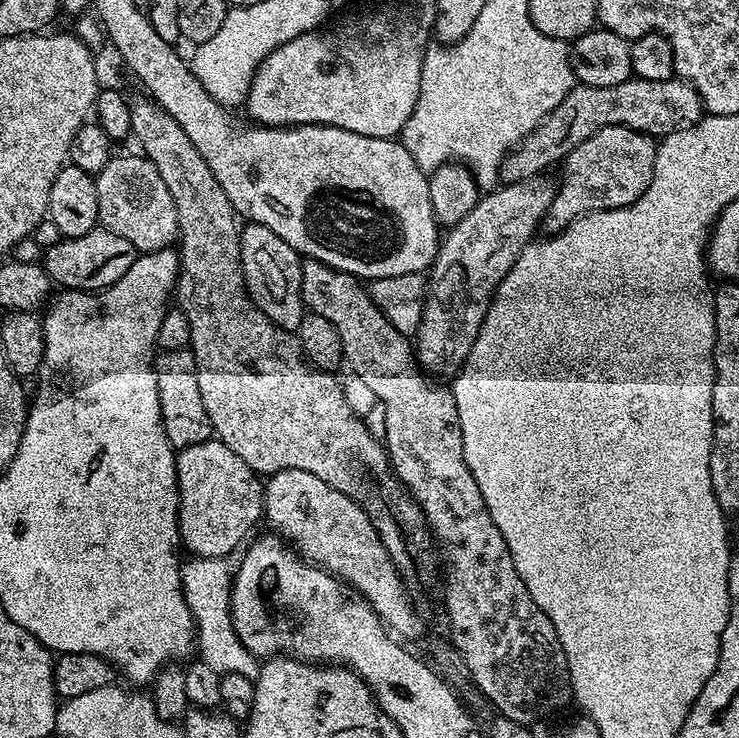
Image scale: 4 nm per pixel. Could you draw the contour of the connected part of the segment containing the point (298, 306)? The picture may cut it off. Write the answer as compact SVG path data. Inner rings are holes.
M245 223L240 229L240 261L244 271L244 284L248 288L248 296L280 328L285 328L290 333L295 333L300 327L305 314L304 299L302 298L302 270L300 269L302 257L295 252L274 230L266 230L261 224Z

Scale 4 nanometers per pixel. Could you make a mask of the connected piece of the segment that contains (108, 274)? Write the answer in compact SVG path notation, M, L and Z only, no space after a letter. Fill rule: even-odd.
M97 226L82 238L61 238L54 246L43 249L42 266L47 270L53 285L61 289L74 292L102 292L114 282L118 282L118 278L122 278L122 274L126 274L130 266L134 266L137 255L136 248L130 246L126 238L114 234L109 228Z

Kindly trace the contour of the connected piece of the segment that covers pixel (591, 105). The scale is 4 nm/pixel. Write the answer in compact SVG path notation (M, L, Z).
M679 78L650 82L630 79L618 86L574 86L562 98L554 110L540 119L540 125L521 140L500 167L500 180L506 184L526 182L535 176L543 176L551 164L559 165L586 138L606 126L624 124L630 130L645 132L653 138L669 136L679 128L694 126L705 115L704 103L694 90L694 86Z

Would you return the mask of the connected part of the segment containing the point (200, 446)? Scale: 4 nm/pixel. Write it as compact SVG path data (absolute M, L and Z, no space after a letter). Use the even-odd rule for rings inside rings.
M219 438L186 446L176 452L176 481L180 491L180 542L185 549L189 548L188 552L193 557L228 558L236 547L239 549L249 539L248 531L256 523L261 523L264 515L264 484L261 477Z

